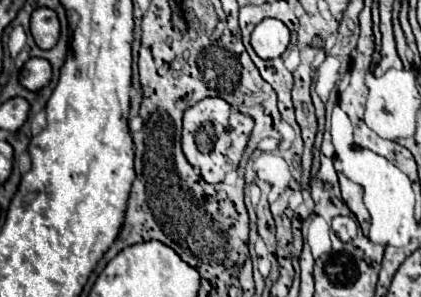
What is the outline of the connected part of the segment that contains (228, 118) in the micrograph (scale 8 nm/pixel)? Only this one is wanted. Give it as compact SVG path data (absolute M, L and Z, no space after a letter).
M206 97L186 109L184 129L182 129L182 149L186 159L200 167L202 177L208 183L220 183L228 171L234 171L246 149L248 137L252 133L254 119L236 111L230 103L220 97Z

